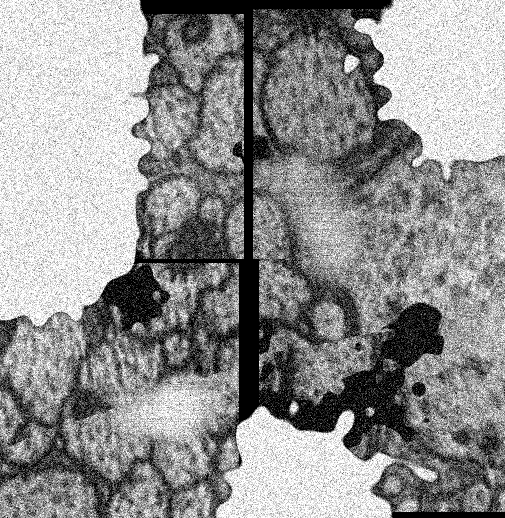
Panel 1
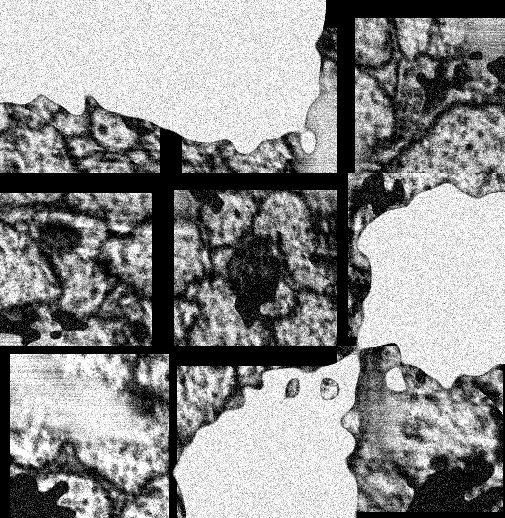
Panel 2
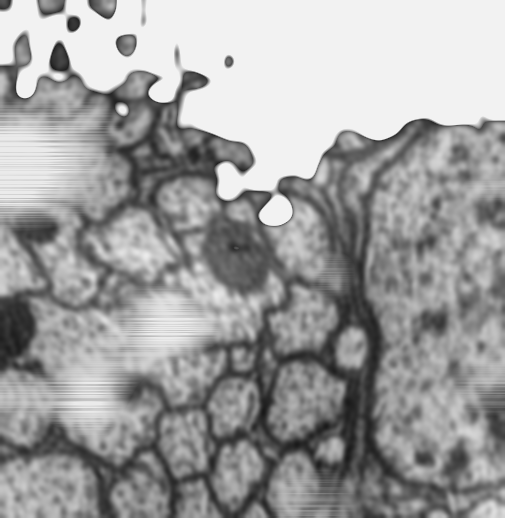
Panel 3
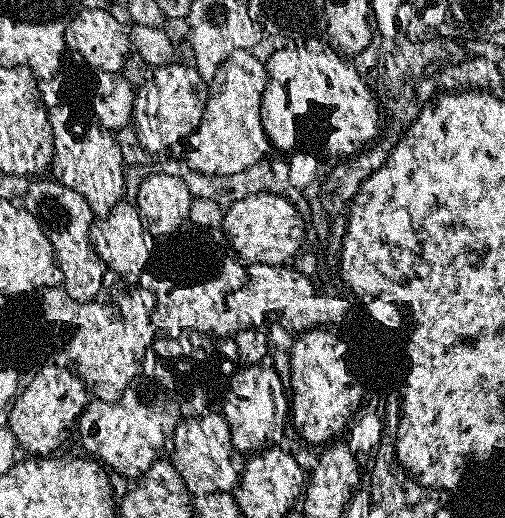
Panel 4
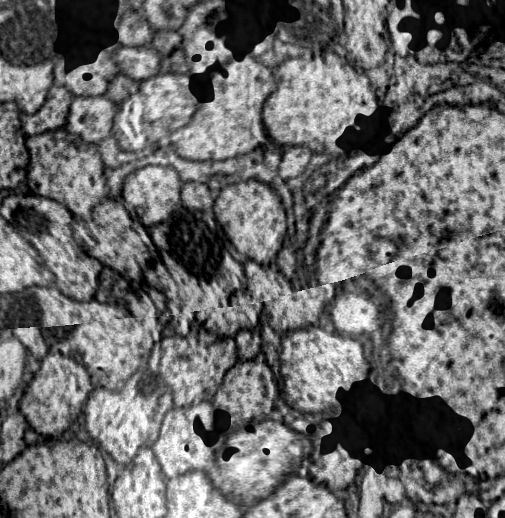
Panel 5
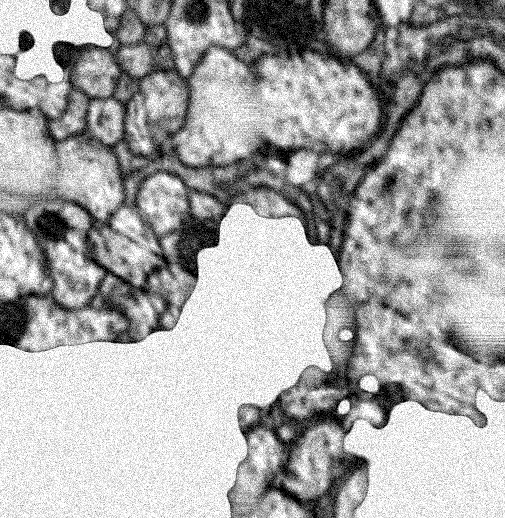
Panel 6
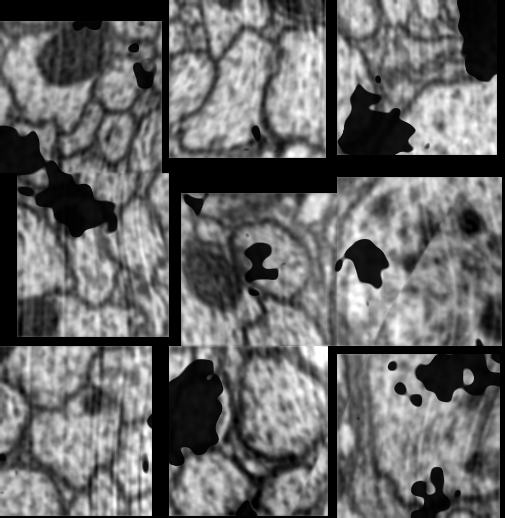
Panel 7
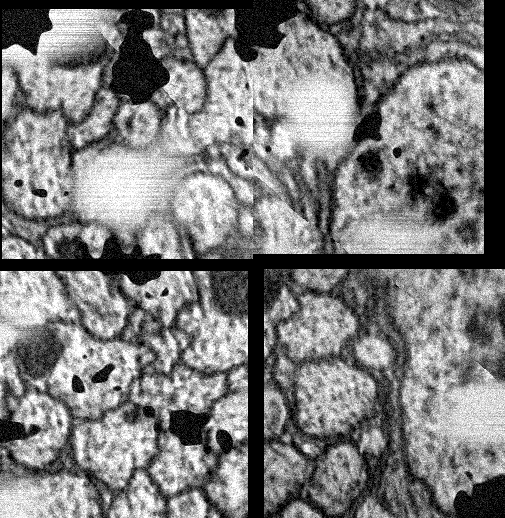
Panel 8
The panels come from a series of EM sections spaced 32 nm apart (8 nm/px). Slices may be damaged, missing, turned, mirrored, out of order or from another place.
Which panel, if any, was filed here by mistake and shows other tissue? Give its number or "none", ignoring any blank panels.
none

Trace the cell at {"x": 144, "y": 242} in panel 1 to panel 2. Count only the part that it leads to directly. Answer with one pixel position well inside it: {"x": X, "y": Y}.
{"x": 147, "y": 258}

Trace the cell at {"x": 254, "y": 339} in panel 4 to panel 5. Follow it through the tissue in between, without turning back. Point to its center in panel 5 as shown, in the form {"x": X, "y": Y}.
{"x": 248, "y": 345}

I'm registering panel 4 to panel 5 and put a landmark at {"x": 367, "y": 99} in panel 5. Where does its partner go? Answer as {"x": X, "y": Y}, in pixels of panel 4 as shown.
{"x": 358, "y": 89}

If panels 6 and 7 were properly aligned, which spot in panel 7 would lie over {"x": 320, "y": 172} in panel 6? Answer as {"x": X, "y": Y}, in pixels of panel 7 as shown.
{"x": 330, "y": 212}

